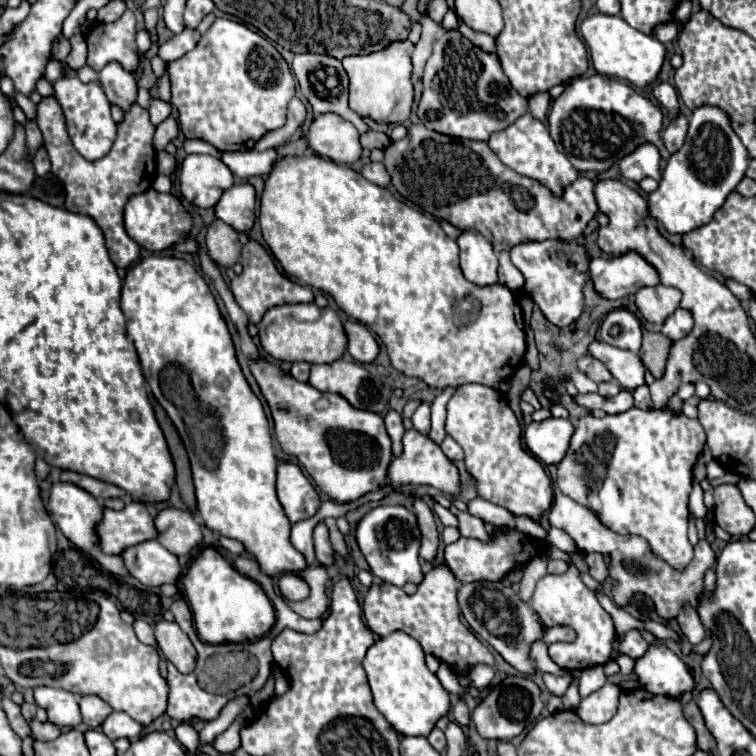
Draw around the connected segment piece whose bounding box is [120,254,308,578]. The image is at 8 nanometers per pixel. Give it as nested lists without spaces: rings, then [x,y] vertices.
[[[158,254],[142,258],[126,272],[120,308],[126,316],[128,338],[132,338],[136,346],[144,378],[186,446],[196,486],[198,512],[204,524],[210,530],[240,540],[246,550],[256,556],[260,568],[264,568],[264,572],[272,578],[284,572],[304,570],[308,564],[290,544],[290,522],[276,498],[274,484],[278,462],[264,408],[240,370],[226,322],[202,276],[194,270],[194,266],[174,256]]]

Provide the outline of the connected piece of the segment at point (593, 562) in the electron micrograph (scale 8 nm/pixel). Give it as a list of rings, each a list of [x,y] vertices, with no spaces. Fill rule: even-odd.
[[[588,554],[588,556],[586,556],[586,562],[588,562],[588,572],[590,572],[590,576],[602,584],[602,582],[608,578],[608,568],[606,568],[606,564],[604,564],[602,554]]]

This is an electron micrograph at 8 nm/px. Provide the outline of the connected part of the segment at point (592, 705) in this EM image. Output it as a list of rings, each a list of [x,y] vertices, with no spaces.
[[[606,682],[600,690],[596,690],[590,696],[580,700],[580,706],[578,706],[576,714],[586,724],[608,722],[616,714],[618,696],[620,696],[620,688],[616,684],[612,684],[612,682]]]

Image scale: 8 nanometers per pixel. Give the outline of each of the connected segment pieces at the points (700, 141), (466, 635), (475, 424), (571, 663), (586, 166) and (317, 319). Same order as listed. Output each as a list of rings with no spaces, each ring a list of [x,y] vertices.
[[[696,108],[690,114],[690,128],[688,128],[688,136],[686,136],[684,146],[678,152],[670,154],[658,188],[654,192],[650,192],[648,198],[646,198],[648,216],[654,218],[670,234],[692,232],[692,230],[708,224],[714,218],[716,210],[722,208],[722,204],[726,202],[728,194],[744,178],[746,168],[748,168],[746,148],[742,146],[740,138],[730,128],[730,120],[728,120],[726,112],[720,112],[720,108]]]
[[[436,564],[426,574],[426,578],[418,584],[416,594],[406,594],[402,588],[386,582],[372,584],[364,598],[366,624],[378,636],[388,636],[396,630],[406,632],[420,642],[424,652],[450,664],[454,672],[470,672],[474,664],[494,666],[494,658],[488,648],[460,622],[460,608],[456,606],[458,588],[460,580],[456,580],[450,568],[442,564]]]
[[[464,384],[446,406],[446,432],[464,448],[464,462],[478,486],[478,496],[508,508],[512,514],[526,514],[534,520],[552,504],[552,486],[542,464],[522,448],[522,428],[498,390],[482,384]]]
[[[570,566],[568,572],[564,574],[558,574],[558,576],[546,574],[544,578],[540,578],[536,584],[536,592],[530,600],[530,606],[538,612],[546,628],[570,626],[576,632],[576,640],[554,642],[548,646],[550,658],[564,670],[586,670],[592,666],[606,664],[608,660],[616,660],[622,654],[638,660],[648,650],[648,642],[642,638],[640,630],[630,630],[622,638],[618,638],[612,616],[600,606],[594,592],[584,586],[576,566]]]
[[[592,74],[588,78],[576,78],[568,84],[568,88],[558,96],[550,108],[548,114],[550,124],[550,136],[556,142],[558,150],[568,156],[572,166],[580,172],[602,172],[608,170],[612,164],[618,164],[624,156],[632,154],[642,144],[652,144],[664,154],[664,142],[662,142],[662,124],[664,124],[664,112],[658,104],[654,104],[650,98],[644,98],[638,94],[632,86],[628,86],[622,80],[608,78],[602,74]]]
[[[314,302],[270,308],[258,324],[258,338],[266,354],[270,354],[274,360],[288,362],[304,360],[310,364],[326,364],[338,360],[346,348],[346,336],[338,314],[332,308],[318,308]]]

